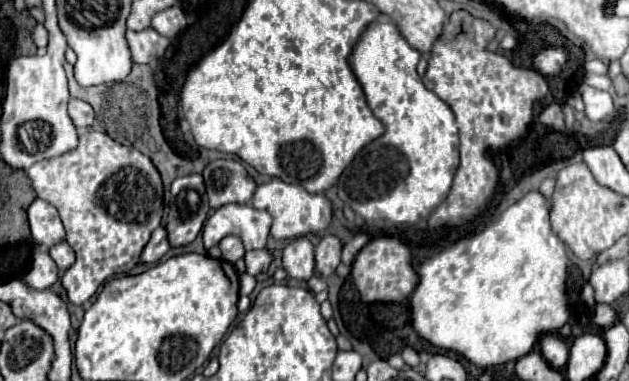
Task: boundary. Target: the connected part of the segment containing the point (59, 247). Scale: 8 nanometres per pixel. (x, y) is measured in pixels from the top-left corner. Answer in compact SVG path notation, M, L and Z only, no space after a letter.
M61 242L61 244L55 244L51 250L49 250L51 258L57 262L59 270L65 272L73 262L75 262L75 252L73 248L67 244L67 242Z

